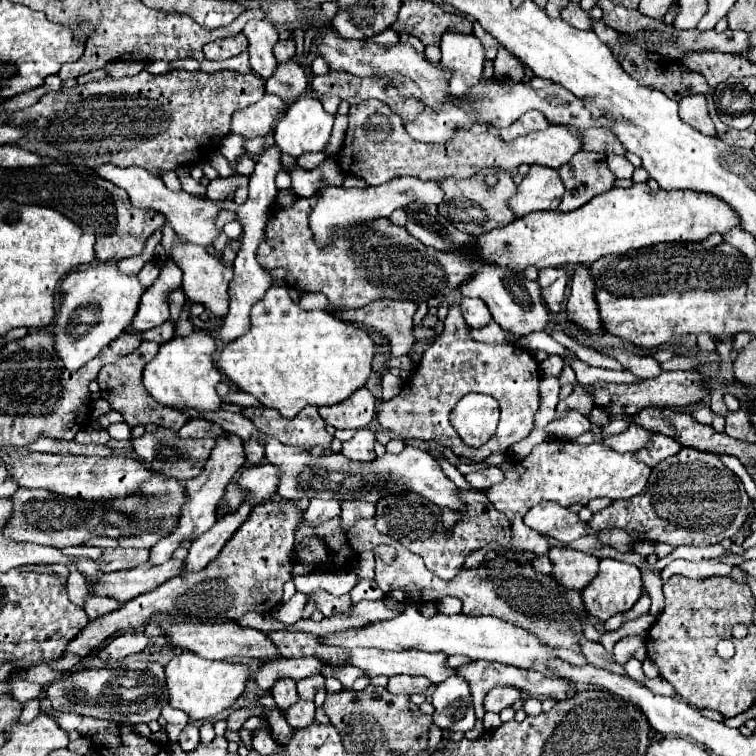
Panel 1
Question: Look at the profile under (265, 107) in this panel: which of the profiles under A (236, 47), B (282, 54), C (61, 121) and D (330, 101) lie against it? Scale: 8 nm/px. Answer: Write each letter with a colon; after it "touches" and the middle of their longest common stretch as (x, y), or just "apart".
A: apart
B: apart
C: touches (243, 108)
D: apart

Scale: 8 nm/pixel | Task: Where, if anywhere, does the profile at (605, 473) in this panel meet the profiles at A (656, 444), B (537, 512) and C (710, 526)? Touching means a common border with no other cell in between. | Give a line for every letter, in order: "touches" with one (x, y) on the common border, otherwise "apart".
A: touches (642, 461)
B: touches (545, 500)
C: touches (640, 492)

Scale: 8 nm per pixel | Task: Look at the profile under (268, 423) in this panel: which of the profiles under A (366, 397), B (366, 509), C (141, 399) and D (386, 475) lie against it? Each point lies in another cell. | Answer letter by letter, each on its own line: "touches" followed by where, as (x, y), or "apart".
A: touches (321, 416)
B: apart
C: apart
D: touches (271, 435)

